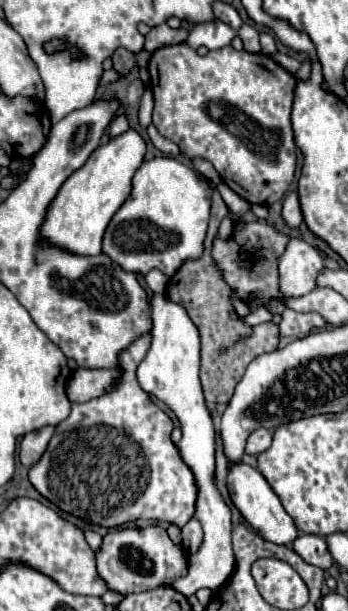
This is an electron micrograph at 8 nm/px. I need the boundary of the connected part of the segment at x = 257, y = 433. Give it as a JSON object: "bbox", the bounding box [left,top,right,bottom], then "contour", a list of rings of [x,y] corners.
{"bbox":[245,429,271,455],"contour":[[[255,429],[249,439],[247,439],[247,447],[245,447],[245,453],[251,453],[251,455],[259,455],[263,453],[267,447],[271,445],[271,433],[267,429]]]}

